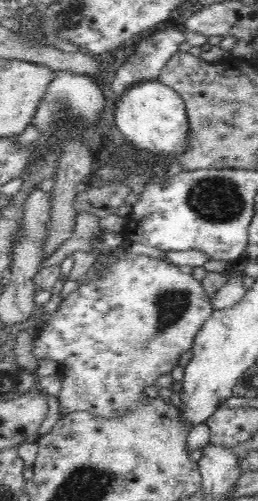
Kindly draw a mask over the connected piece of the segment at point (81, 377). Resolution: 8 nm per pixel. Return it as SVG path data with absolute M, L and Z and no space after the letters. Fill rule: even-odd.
M127 250L121 254L112 254L111 259L113 259L113 262L102 270L100 278L92 278L92 281L79 286L77 291L72 291L63 299L57 310L45 321L36 334L33 355L38 361L56 361L56 364L59 364L60 368L62 368L58 370L57 375L61 381L58 398L63 413L87 412L97 417L113 419L129 415L135 410L140 410L140 407L148 399L144 392L144 387L154 384L158 377L172 373L172 369L178 365L182 355L193 349L200 327L204 325L214 311L212 300L204 292L202 284L196 281L192 274L181 273L178 266L172 265L166 260L160 260L148 255L137 255Z

